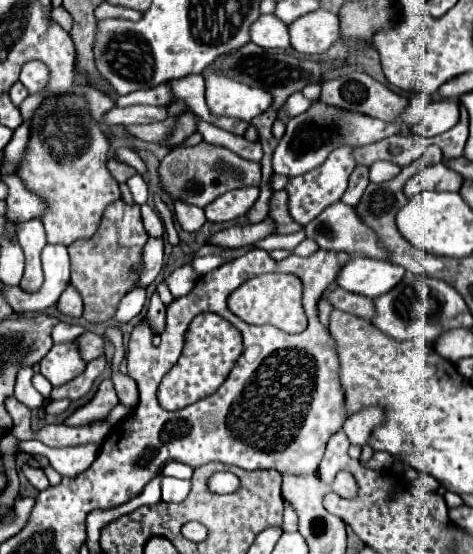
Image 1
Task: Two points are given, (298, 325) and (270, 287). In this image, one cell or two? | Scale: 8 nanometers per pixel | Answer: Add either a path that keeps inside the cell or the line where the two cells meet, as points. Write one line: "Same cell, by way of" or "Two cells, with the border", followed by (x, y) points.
Same cell, by way of (293, 326), (293, 316)

